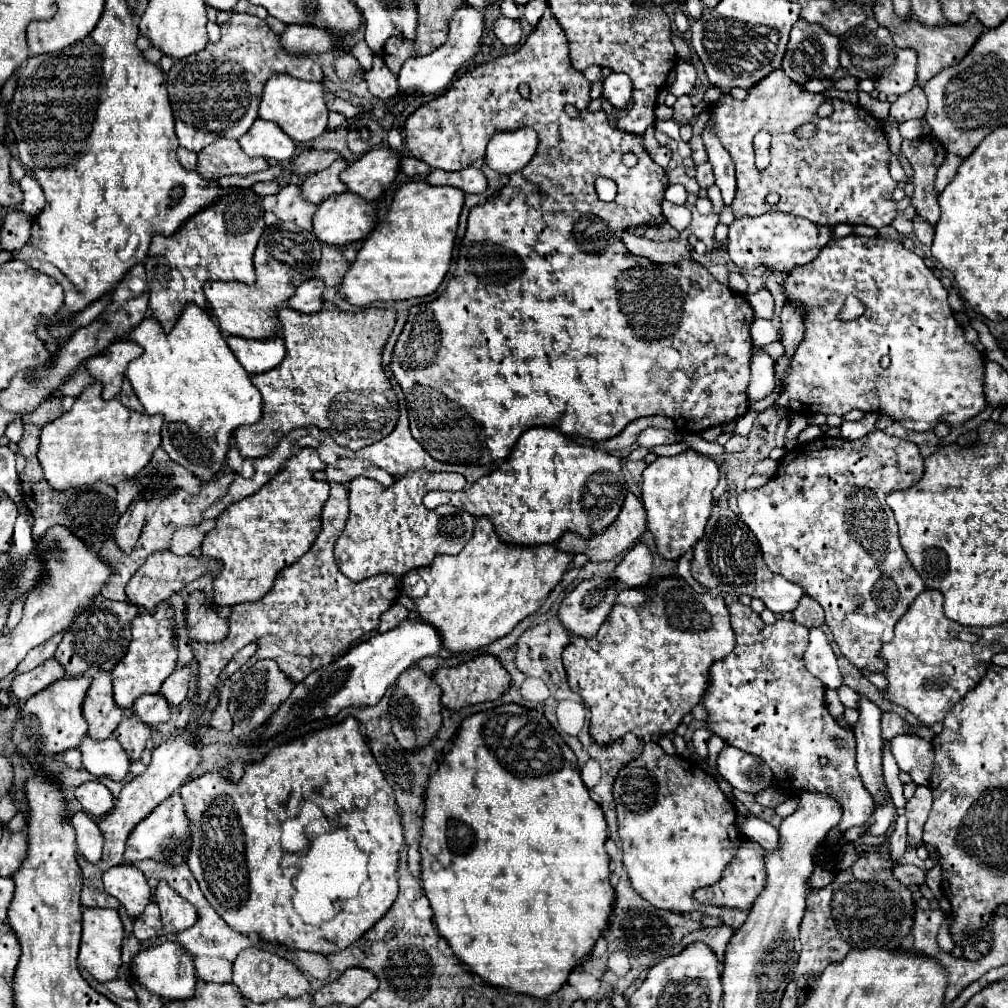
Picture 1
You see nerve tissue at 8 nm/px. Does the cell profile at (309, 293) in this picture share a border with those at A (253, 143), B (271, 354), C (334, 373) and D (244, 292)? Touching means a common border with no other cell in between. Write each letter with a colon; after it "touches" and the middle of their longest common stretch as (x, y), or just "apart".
A: apart
B: apart
C: touches (304, 312)
D: touches (298, 286)

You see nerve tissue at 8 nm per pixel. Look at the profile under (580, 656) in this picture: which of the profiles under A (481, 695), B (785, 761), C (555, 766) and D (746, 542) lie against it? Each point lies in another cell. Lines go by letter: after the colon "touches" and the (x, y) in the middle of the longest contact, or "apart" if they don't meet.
A: apart
B: touches (721, 658)
C: apart
D: touches (712, 593)

